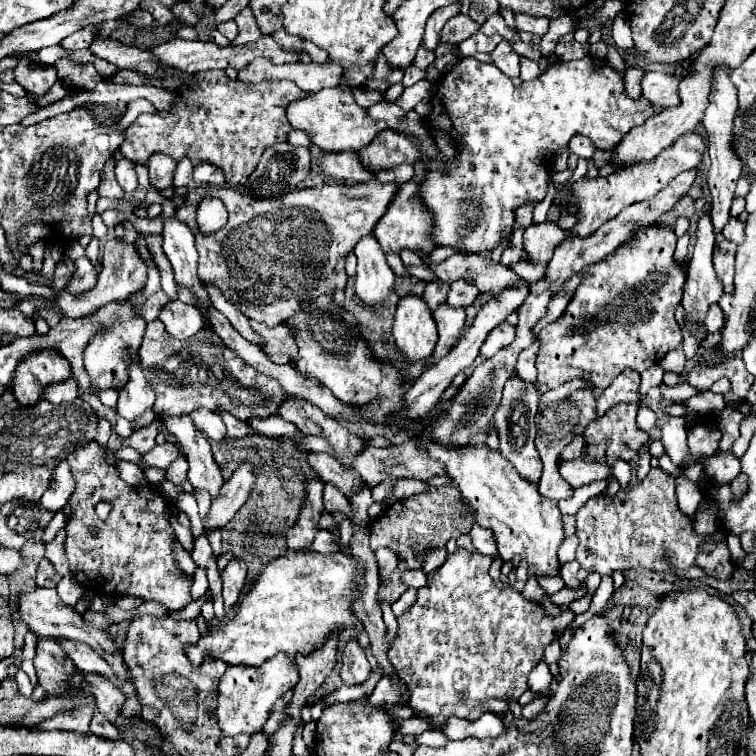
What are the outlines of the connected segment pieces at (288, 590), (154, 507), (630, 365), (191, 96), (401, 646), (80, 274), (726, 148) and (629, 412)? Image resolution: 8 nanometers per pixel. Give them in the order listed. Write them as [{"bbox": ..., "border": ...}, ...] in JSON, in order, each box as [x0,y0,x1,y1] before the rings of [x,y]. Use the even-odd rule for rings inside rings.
[{"bbox":[184,551,358,667],"border":[[[288,551],[286,555],[272,559],[266,565],[266,569],[254,579],[254,585],[240,601],[238,611],[230,623],[222,621],[218,625],[212,625],[208,633],[198,639],[198,643],[184,647],[184,653],[194,665],[200,665],[206,657],[210,657],[210,659],[220,659],[226,665],[256,667],[256,665],[262,665],[266,659],[274,657],[276,653],[286,653],[294,661],[298,653],[306,655],[318,649],[334,629],[342,631],[358,623],[352,613],[352,599],[358,597],[358,593],[352,591],[354,573],[356,573],[356,561],[344,553],[322,555],[322,553]]]},{"bbox":[66,443,192,611],"border":[[[88,443],[72,451],[66,459],[72,467],[72,475],[76,481],[76,489],[70,497],[70,507],[74,509],[72,519],[66,525],[66,555],[70,561],[70,571],[78,579],[78,583],[92,591],[98,597],[110,597],[118,599],[124,595],[132,595],[144,601],[158,601],[170,611],[178,611],[186,607],[192,597],[190,597],[190,587],[192,579],[188,579],[174,563],[172,557],[172,541],[176,541],[176,535],[168,523],[168,501],[160,495],[160,491],[152,487],[130,487],[126,485],[120,477],[116,467],[110,467],[106,463],[106,453],[98,443]],[[106,501],[112,505],[112,511],[108,519],[98,519],[94,507],[96,503]],[[92,527],[98,529],[98,535],[94,537],[90,531]]]},{"bbox":[536,223,686,397],"border":[[[654,223],[648,229],[642,229],[630,239],[626,245],[618,247],[616,251],[608,253],[602,261],[586,267],[586,277],[578,285],[576,293],[572,295],[564,315],[544,327],[540,331],[540,353],[536,357],[538,379],[536,383],[552,387],[560,387],[570,379],[584,379],[592,383],[596,397],[624,371],[646,371],[648,367],[660,363],[666,353],[674,351],[682,343],[680,325],[674,319],[674,311],[682,299],[682,289],[686,283],[686,265],[674,259],[676,249],[676,233],[672,225]]]},{"bbox":[120,71,308,185],"border":[[[198,71],[196,75],[180,75],[182,85],[176,89],[174,105],[168,111],[156,111],[154,115],[142,113],[124,133],[124,143],[120,145],[120,153],[130,159],[146,165],[148,157],[154,153],[170,155],[172,159],[188,157],[194,165],[206,161],[224,171],[228,185],[248,185],[250,175],[254,173],[262,153],[266,147],[272,147],[280,141],[288,139],[288,133],[292,127],[288,127],[286,109],[288,103],[302,99],[308,95],[308,91],[300,91],[296,83],[292,81],[264,81],[264,83],[238,83],[228,79],[224,71]]]},{"bbox":[388,549,574,723],"border":[[[458,549],[456,553],[448,555],[444,565],[434,569],[432,573],[428,573],[428,585],[422,587],[418,591],[418,601],[410,607],[408,613],[404,613],[400,619],[398,619],[398,635],[396,635],[396,641],[392,645],[392,649],[388,651],[388,659],[390,663],[394,665],[394,669],[398,671],[398,677],[408,685],[410,689],[410,703],[414,703],[414,711],[418,717],[432,717],[436,723],[444,723],[444,719],[448,715],[456,715],[460,718],[466,718],[469,715],[470,710],[477,705],[484,702],[484,699],[492,699],[492,697],[498,697],[498,699],[508,699],[508,697],[514,697],[518,699],[526,689],[526,679],[528,679],[528,673],[532,671],[532,667],[544,657],[544,647],[548,643],[552,643],[554,639],[560,639],[562,633],[566,631],[568,623],[574,619],[574,613],[572,611],[562,611],[562,615],[556,615],[556,617],[550,617],[548,611],[536,603],[536,601],[530,601],[530,599],[524,599],[522,593],[518,593],[516,589],[512,589],[510,585],[502,583],[502,581],[494,581],[490,575],[488,575],[488,567],[492,563],[492,557],[484,557],[480,553],[468,553],[466,549]]]},{"bbox":[64,257,96,293],"border":[[[86,257],[76,259],[74,267],[76,267],[74,275],[72,275],[72,279],[68,281],[68,285],[64,289],[72,291],[72,293],[90,291],[90,287],[96,285],[96,267]]]},{"bbox":[704,65,744,235],"border":[[[714,65],[712,69],[712,91],[710,91],[710,99],[708,99],[708,109],[704,113],[704,127],[706,127],[706,137],[708,137],[708,155],[710,155],[710,169],[708,169],[708,189],[710,189],[710,197],[712,197],[712,205],[710,205],[710,217],[714,223],[714,233],[720,235],[722,227],[728,223],[730,215],[730,205],[734,199],[734,187],[736,181],[742,177],[744,165],[740,163],[740,159],[736,159],[736,153],[732,151],[732,135],[734,135],[734,115],[736,115],[736,87],[734,83],[728,79],[728,67],[724,65]]]},{"bbox":[586,403,650,465],"border":[[[620,403],[612,407],[604,417],[592,421],[586,427],[586,441],[608,443],[608,465],[612,465],[616,459],[634,461],[638,457],[640,447],[650,439],[648,433],[636,427],[636,411],[638,403]]]}]

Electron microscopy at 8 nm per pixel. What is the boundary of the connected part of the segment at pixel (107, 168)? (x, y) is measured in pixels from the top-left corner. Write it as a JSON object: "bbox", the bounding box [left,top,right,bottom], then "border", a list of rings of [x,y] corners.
{"bbox":[98,157,124,199],"border":[[[112,157],[104,165],[104,175],[102,175],[102,181],[100,181],[100,187],[98,187],[98,195],[100,197],[112,197],[112,199],[122,199],[124,197],[122,187],[116,183],[114,167],[116,167],[116,159]]]}

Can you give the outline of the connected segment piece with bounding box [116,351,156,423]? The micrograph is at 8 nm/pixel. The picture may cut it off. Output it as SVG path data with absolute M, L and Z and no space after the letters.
M134 351L130 365L128 365L128 383L124 387L120 387L120 391L118 391L116 409L124 419L128 419L132 423L144 411L152 409L154 401L156 401L156 393L140 369L138 351Z

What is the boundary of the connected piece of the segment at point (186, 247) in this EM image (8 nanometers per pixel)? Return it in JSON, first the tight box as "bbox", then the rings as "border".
{"bbox":[162,199,210,305],"border":[[[170,199],[162,201],[162,223],[164,223],[162,249],[168,261],[172,263],[176,283],[182,287],[188,287],[200,299],[200,305],[206,305],[210,299],[196,275],[198,253],[194,247],[194,235],[182,221],[176,219],[176,207]]]}

